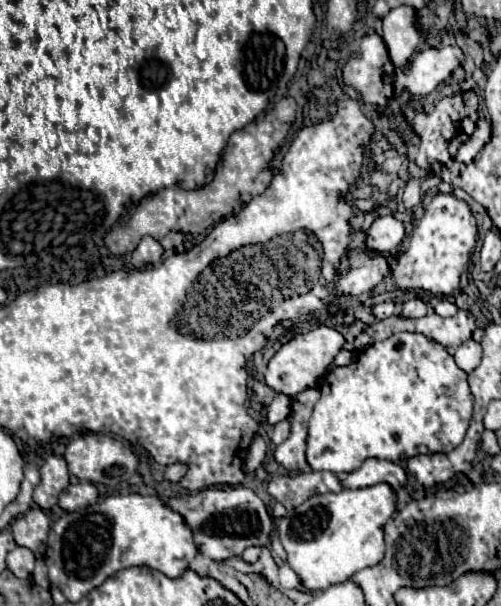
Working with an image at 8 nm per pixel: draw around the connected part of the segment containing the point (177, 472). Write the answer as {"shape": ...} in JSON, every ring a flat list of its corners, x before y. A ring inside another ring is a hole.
{"shape":[[183,463,169,465,169,467,165,469,165,479,167,479,167,481,177,483,177,481,183,477,183,473,185,473,185,471,187,471,187,465,183,465]]}

